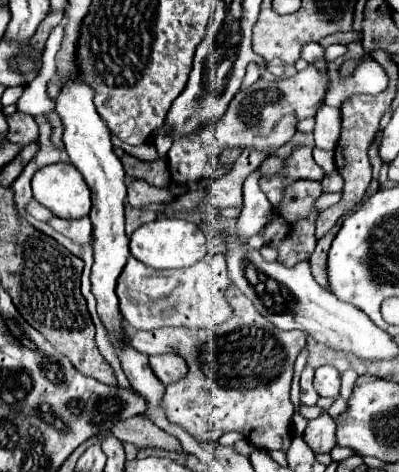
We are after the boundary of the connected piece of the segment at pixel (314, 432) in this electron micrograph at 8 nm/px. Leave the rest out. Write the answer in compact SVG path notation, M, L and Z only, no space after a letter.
M324 411L318 419L312 419L308 423L302 437L312 447L314 453L330 453L330 449L336 445L334 433L336 433L336 421L328 415L328 411Z

